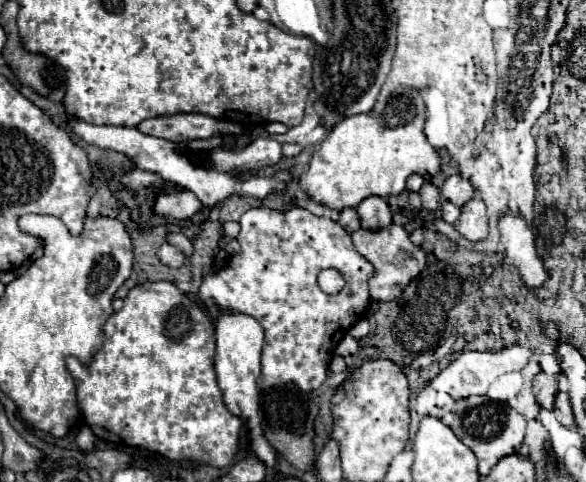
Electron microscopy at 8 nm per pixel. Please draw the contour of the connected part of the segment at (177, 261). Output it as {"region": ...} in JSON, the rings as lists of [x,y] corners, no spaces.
{"region":[[[164,243],[160,249],[158,249],[158,257],[160,257],[160,261],[164,263],[164,265],[168,265],[168,267],[172,267],[172,269],[178,269],[178,267],[182,267],[182,265],[186,265],[186,255],[182,253],[182,251],[178,251],[176,247],[172,247],[170,243]]]}

